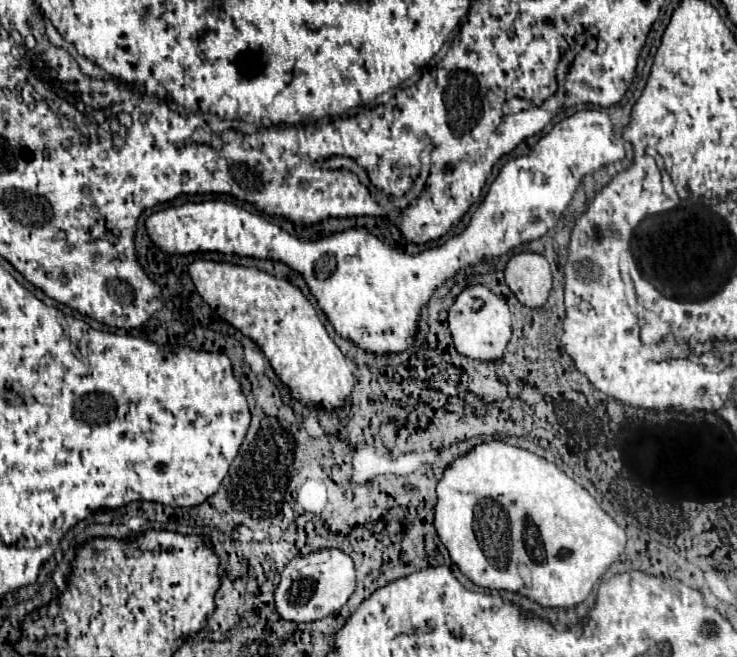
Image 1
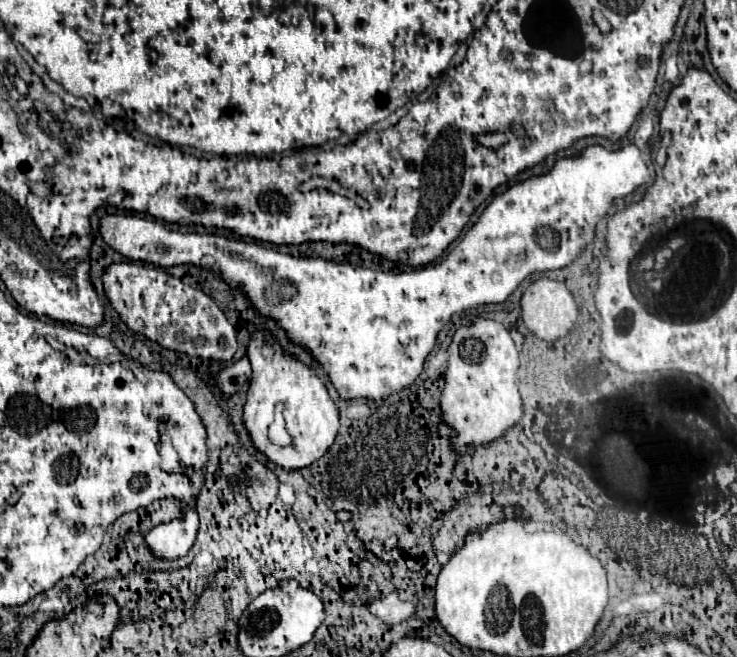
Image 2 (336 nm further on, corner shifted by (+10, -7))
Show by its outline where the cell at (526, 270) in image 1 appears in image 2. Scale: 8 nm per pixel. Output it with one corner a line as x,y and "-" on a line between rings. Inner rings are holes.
543,277
543,279
533,281
523,291
523,295
521,295
521,317
523,317
525,327
533,335
537,335
539,339
545,339
545,341
555,341
555,339
561,339
563,335
567,335
569,329
573,327
573,323
577,319
577,303
563,283

